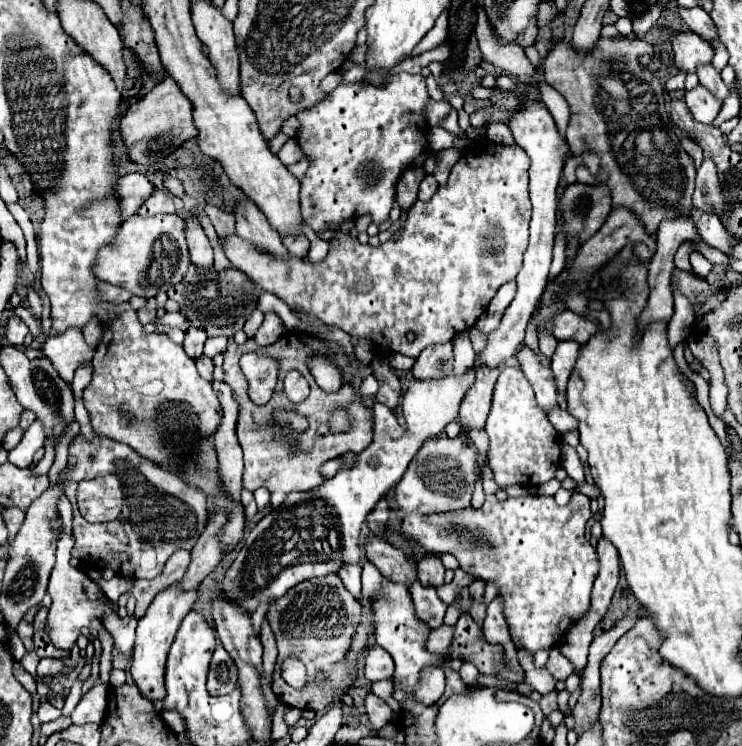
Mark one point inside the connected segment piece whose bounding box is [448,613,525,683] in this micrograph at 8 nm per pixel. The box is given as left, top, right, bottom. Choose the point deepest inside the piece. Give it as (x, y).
(469, 644)

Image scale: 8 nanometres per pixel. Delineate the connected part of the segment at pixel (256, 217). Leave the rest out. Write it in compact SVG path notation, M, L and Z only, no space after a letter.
M240 199L234 205L234 215L236 215L236 233L254 243L256 247L266 249L268 253L276 255L276 257L288 257L288 249L282 245L280 235L268 225L264 213L260 213L260 209L256 207L254 201Z

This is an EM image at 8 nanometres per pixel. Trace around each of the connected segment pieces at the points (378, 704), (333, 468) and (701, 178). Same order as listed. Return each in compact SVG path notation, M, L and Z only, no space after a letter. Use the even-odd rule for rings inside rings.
M368 693L366 695L366 713L368 713L370 723L372 723L374 729L384 727L392 719L392 709L386 705L384 699L376 697L374 693Z
M352 453L342 455L342 457L336 457L336 459L332 459L332 461L328 461L328 463L322 465L322 473L326 475L326 479L330 479L330 477L340 469L342 463L346 463L346 461L354 461L354 459L356 459L356 455L352 455Z
M704 161L696 173L696 191L692 201L696 201L696 209L702 213L724 215L724 193L720 189L720 181L716 177L716 167L712 161Z

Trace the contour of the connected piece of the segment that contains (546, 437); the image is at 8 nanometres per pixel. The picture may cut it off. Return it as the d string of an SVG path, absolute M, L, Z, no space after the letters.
M502 367L494 387L492 411L486 421L486 433L490 437L490 469L498 485L524 485L538 487L554 479L560 467L560 445L558 431L548 421L546 413L536 405L534 391L518 367Z

